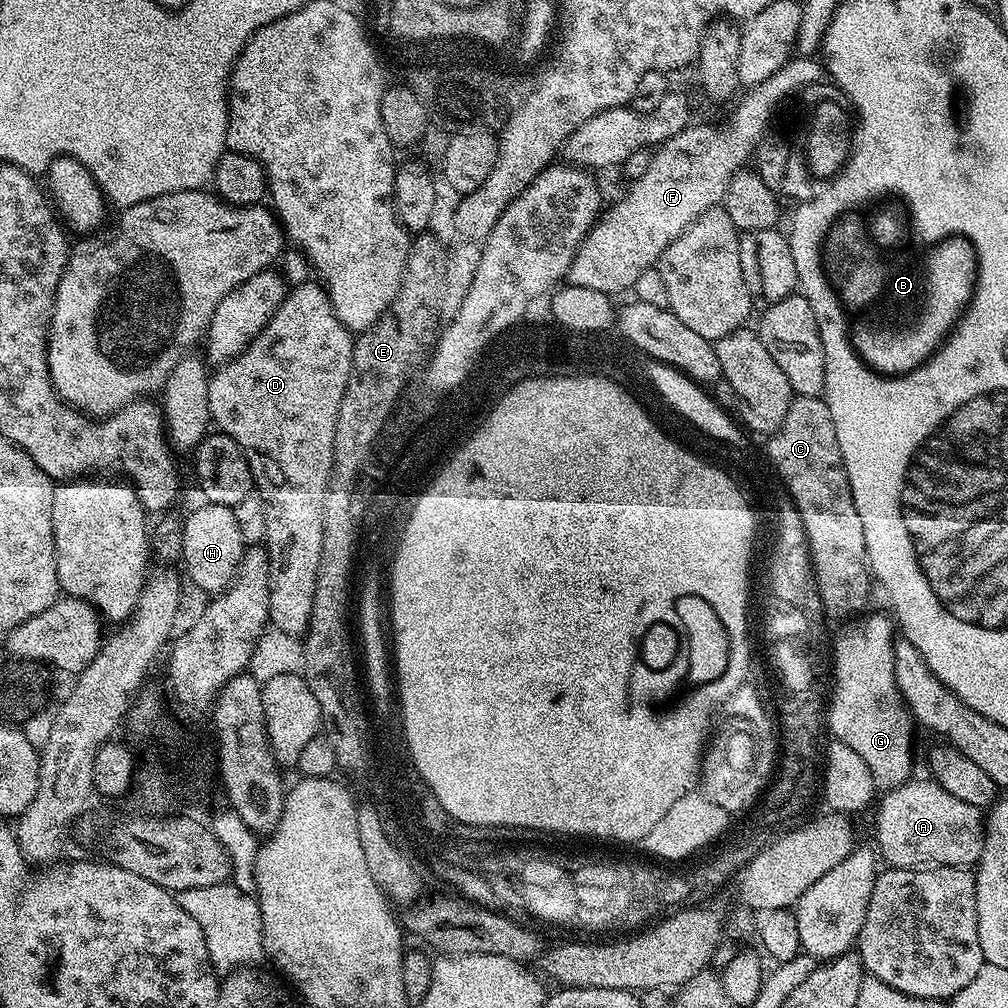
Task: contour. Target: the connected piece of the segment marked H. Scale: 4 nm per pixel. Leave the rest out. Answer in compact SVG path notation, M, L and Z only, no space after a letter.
M207 502L201 503L201 508L196 508L192 513L185 515L184 519L184 533L182 534L182 565L184 564L183 571L186 573L188 571L188 576L193 580L191 582L197 589L200 589L205 594L219 594L224 591L225 588L228 587L229 584L232 583L232 579L236 577L236 571L238 570L238 566L240 565L240 560L244 557L244 553L246 551L246 543L244 544L244 532L240 529L240 520L236 517L238 514L236 508L227 508L226 506L222 506L221 504L210 504Z

